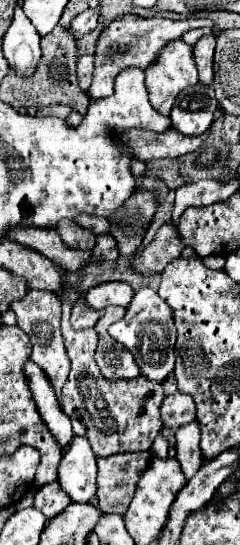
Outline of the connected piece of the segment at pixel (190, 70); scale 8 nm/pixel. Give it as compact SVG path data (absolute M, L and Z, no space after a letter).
M180 39L172 41L146 69L150 103L162 115L170 115L176 95L194 83L198 83L198 71L194 67L192 47Z

